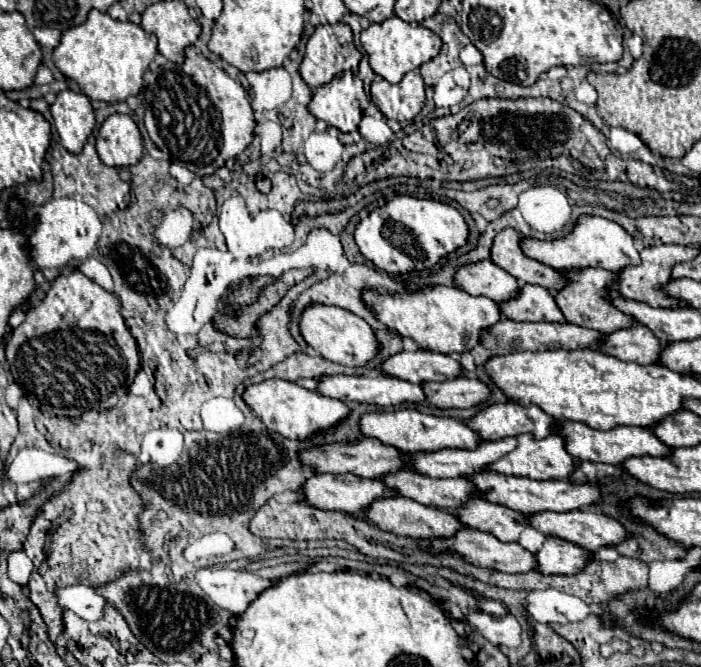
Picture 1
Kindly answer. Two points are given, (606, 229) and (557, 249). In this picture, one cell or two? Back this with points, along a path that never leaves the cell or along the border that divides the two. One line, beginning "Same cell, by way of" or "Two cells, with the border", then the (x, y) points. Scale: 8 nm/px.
Same cell, by way of (581, 238)

